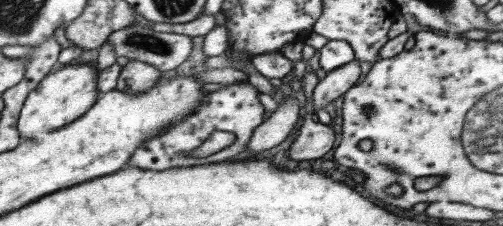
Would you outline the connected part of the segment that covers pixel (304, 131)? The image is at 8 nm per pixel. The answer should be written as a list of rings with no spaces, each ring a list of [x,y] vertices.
[[[312,99],[305,103],[305,114],[296,138],[290,144],[289,158],[292,160],[309,160],[313,163],[324,156],[334,144],[334,133],[329,125],[311,120],[314,113]]]

